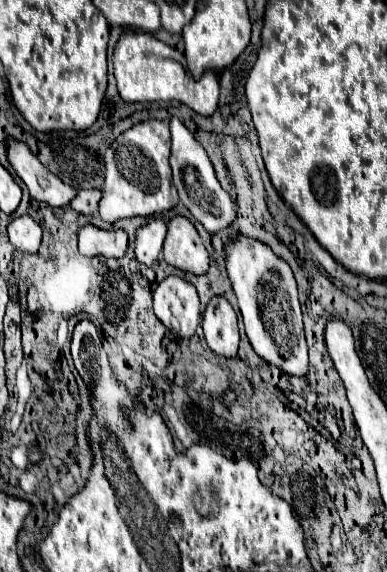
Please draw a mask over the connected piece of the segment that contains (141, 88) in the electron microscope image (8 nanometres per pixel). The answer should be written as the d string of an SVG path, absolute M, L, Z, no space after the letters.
M126 32L114 50L114 76L118 92L124 102L156 102L178 100L202 116L212 116L218 108L218 76L216 72L204 72L204 78L192 80L184 66L184 56L148 32Z

